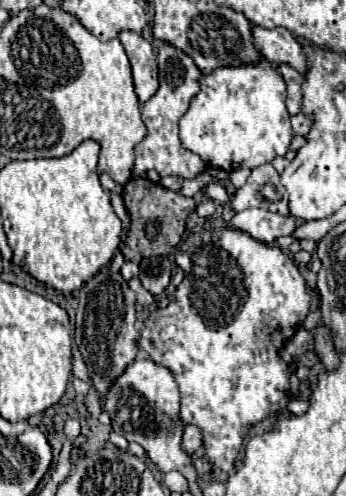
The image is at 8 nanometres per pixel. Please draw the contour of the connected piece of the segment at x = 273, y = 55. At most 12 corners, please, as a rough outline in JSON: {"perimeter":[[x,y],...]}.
{"perimeter":[[254,26],[266,60],[306,76],[302,44],[286,28]]}

